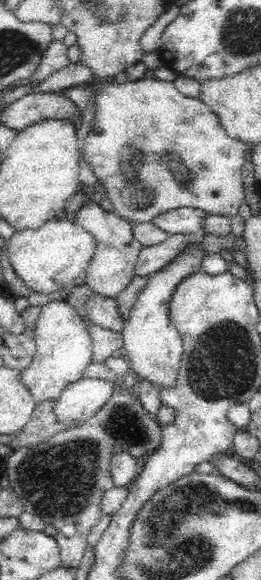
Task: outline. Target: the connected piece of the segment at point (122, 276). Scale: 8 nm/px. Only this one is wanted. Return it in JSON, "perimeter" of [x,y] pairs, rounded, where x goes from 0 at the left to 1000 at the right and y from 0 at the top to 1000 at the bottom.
{"perimeter":[[[356,345],[330,347],[287,367],[284,383],[314,395],[345,400],[364,414],[368,428],[330,462],[326,488],[368,507],[398,514],[444,514],[483,498],[517,476],[517,453],[548,424],[513,410],[510,384],[467,376],[437,364],[410,364]]]}

